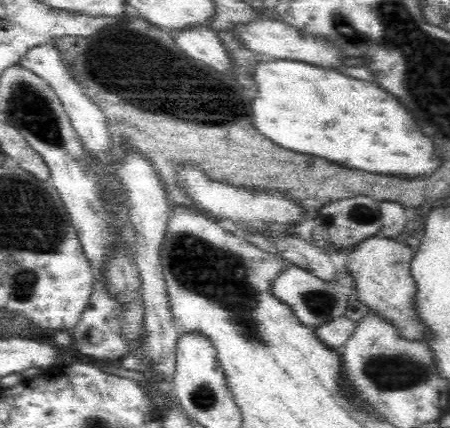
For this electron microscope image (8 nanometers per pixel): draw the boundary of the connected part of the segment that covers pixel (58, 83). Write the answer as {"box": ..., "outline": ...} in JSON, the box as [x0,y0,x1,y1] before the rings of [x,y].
{"box":[18,40,111,161],"outline":[[[49,40],[46,44],[31,48],[25,56],[19,59],[18,63],[23,68],[31,70],[35,75],[48,81],[48,85],[51,85],[55,90],[55,93],[60,97],[65,113],[70,117],[70,122],[81,137],[86,152],[90,153],[91,157],[110,161],[107,151],[108,146],[111,145],[111,132],[107,131],[107,116],[104,115],[103,111],[100,111],[99,105],[85,95],[83,88],[79,87],[79,82],[71,76],[71,72],[67,71],[67,64],[63,63],[63,56],[61,56],[59,48],[55,48],[55,44]]]}

